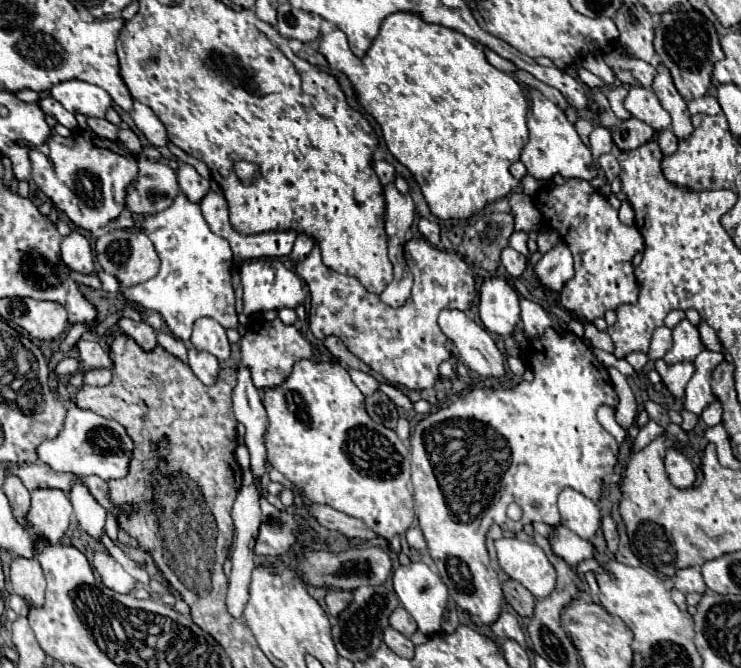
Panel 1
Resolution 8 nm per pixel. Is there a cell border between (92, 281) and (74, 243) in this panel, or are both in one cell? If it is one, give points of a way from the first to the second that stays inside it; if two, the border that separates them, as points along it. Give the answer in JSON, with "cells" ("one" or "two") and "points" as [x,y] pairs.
{"cells":"two","points":[[71,272],[77,271],[78,273],[82,273],[84,275],[92,275],[92,273],[94,273],[96,270]]}

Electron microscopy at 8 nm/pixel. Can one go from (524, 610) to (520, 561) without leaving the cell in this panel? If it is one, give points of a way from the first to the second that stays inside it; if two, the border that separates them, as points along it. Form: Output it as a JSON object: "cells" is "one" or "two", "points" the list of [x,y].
{"cells":"two","points":[[507,578],[521,583],[537,600]]}

